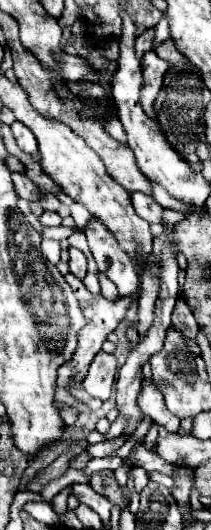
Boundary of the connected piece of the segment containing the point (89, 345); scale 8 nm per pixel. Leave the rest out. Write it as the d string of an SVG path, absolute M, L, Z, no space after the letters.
M137 292L135 296L127 296L127 298L121 296L117 302L111 302L111 300L107 300L107 298L103 298L103 296L99 294L99 296L95 296L95 304L93 304L91 308L83 308L83 316L85 316L87 324L85 324L83 330L79 330L79 344L77 344L77 350L75 350L75 354L73 354L73 358L71 358L71 368L73 368L73 370L71 370L71 380L65 380L65 382L67 382L65 388L67 388L67 392L69 392L75 400L79 400L81 404L85 404L85 406L91 408L91 410L99 408L99 406L102 406L103 402L99 399L87 396L87 392L83 392L83 386L81 386L83 376L87 376L87 368L89 368L91 360L95 358L95 354L101 350L101 344L107 340L107 334L113 332L113 330L119 326L119 322L121 322L121 320L125 318L125 314L127 314L127 308L129 308L133 302L137 302L137 298L139 298L139 292Z

